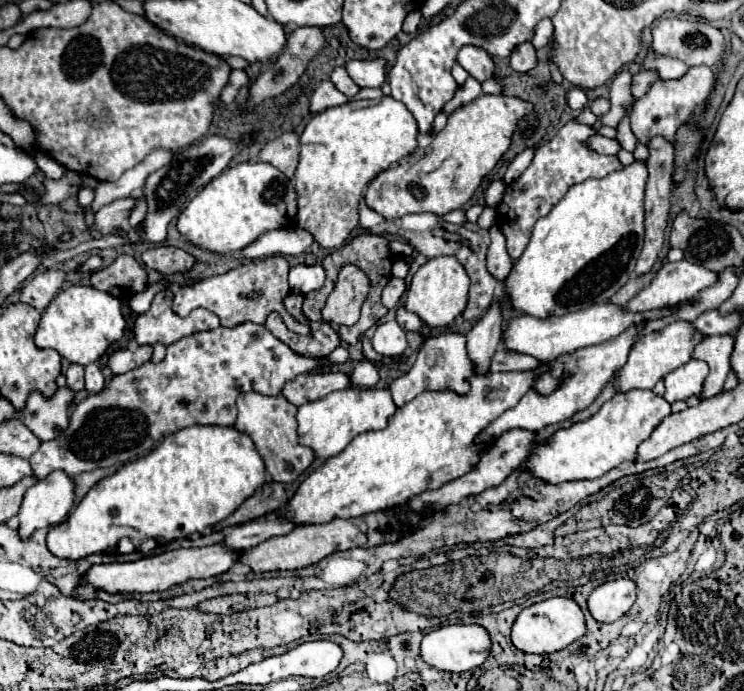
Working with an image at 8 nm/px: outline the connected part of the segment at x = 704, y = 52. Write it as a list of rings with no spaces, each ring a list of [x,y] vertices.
[[[667,17],[667,19],[659,19],[657,25],[653,25],[651,35],[653,35],[653,51],[657,55],[681,59],[689,67],[691,65],[715,67],[715,65],[721,63],[721,57],[723,57],[723,51],[725,51],[723,33],[715,25],[705,23],[705,21],[697,21],[695,17]]]

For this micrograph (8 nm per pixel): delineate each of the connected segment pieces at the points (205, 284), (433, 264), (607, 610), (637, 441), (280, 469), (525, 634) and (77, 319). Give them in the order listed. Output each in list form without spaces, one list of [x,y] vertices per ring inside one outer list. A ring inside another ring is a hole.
[[[281,255],[267,257],[263,261],[251,261],[225,275],[209,277],[195,285],[189,285],[189,287],[179,287],[175,293],[175,299],[173,299],[173,311],[179,317],[187,317],[193,309],[203,307],[203,309],[213,311],[221,319],[223,327],[235,327],[241,323],[247,323],[247,321],[265,323],[265,317],[271,311],[277,311],[279,315],[287,315],[285,307],[283,307],[283,297],[289,293],[287,273],[289,273],[289,263]],[[247,291],[259,291],[261,297],[247,301],[241,297],[241,293],[247,293]]]
[[[447,255],[433,257],[425,265],[421,265],[413,275],[407,291],[405,307],[417,313],[421,321],[431,327],[447,327],[453,323],[457,315],[463,313],[467,305],[467,291],[469,291],[469,275],[463,269],[463,265],[455,257],[447,257]]]
[[[613,579],[601,583],[587,599],[591,615],[601,623],[611,623],[625,615],[635,603],[635,583],[631,579]]]
[[[647,389],[637,393],[637,397],[625,397],[625,393],[617,393],[591,419],[559,429],[551,437],[549,445],[533,447],[525,465],[533,471],[535,477],[541,477],[549,483],[561,483],[597,479],[623,461],[635,461],[637,447],[651,437],[653,429],[667,415],[671,415],[671,405],[663,397],[657,397],[653,391]]]
[[[255,391],[241,393],[237,397],[237,409],[239,409],[239,417],[237,417],[235,429],[251,437],[273,481],[293,483],[313,463],[315,453],[309,447],[299,445],[297,441],[297,421],[295,421],[297,407],[289,403],[281,393],[273,397],[267,397]]]
[[[551,597],[547,601],[535,603],[527,609],[523,609],[513,625],[513,645],[523,651],[523,653],[553,653],[559,649],[565,649],[567,645],[571,645],[573,641],[577,641],[579,637],[583,637],[587,631],[585,627],[585,617],[581,607],[569,599],[569,597]]]
[[[73,285],[61,291],[47,305],[35,333],[35,345],[41,349],[51,347],[67,361],[87,365],[97,361],[111,343],[121,339],[123,329],[125,329],[125,319],[121,315],[121,303],[117,297],[93,287]]]

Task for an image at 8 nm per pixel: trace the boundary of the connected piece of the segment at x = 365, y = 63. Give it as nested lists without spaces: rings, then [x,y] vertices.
[[[363,59],[363,61],[349,61],[347,73],[359,87],[381,87],[387,79],[387,61],[377,59]]]

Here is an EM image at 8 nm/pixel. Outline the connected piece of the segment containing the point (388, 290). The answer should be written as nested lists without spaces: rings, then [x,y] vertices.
[[[391,277],[389,283],[387,283],[385,289],[383,289],[383,305],[385,305],[387,309],[393,309],[393,307],[399,303],[399,299],[401,299],[403,293],[405,293],[405,279]]]

